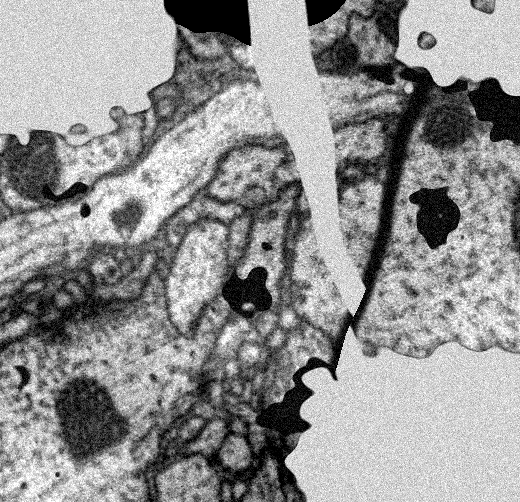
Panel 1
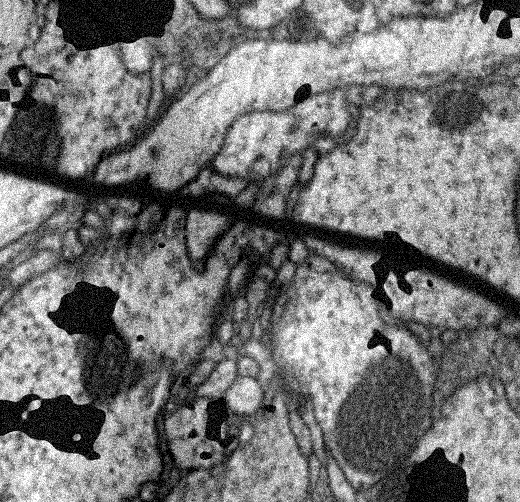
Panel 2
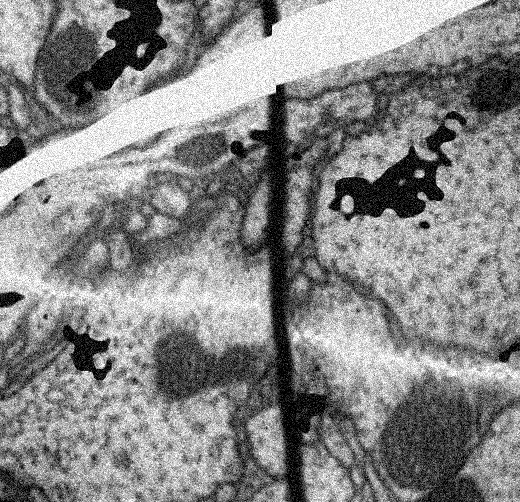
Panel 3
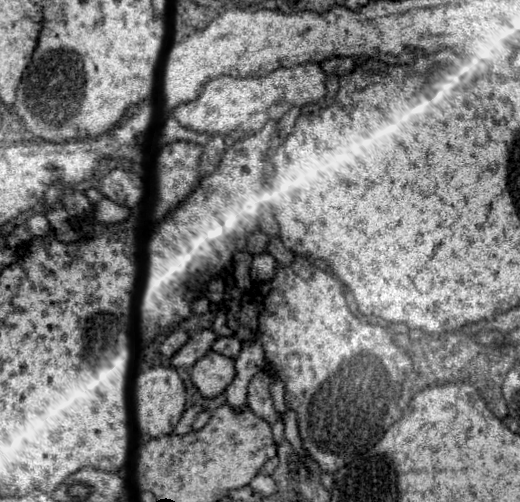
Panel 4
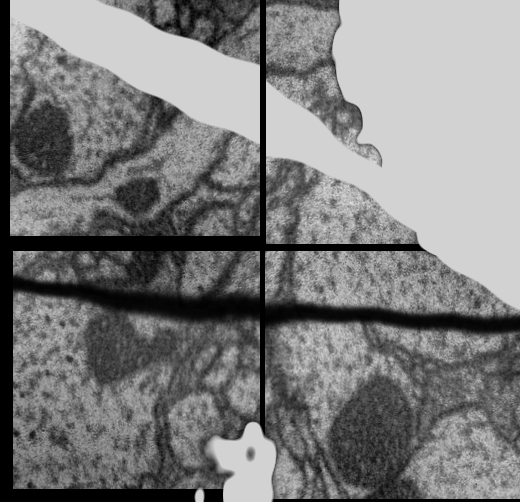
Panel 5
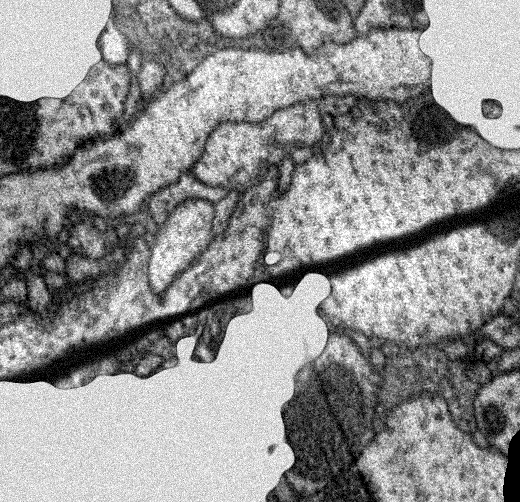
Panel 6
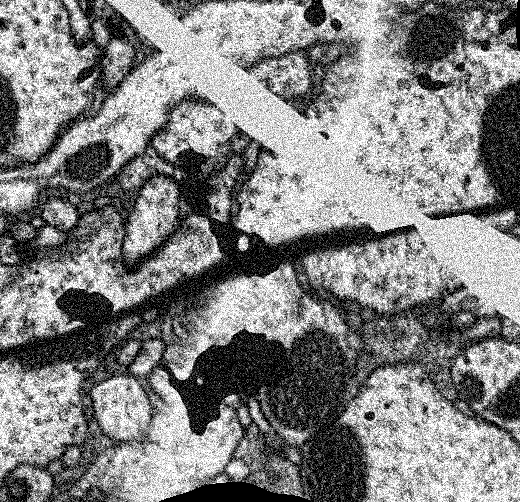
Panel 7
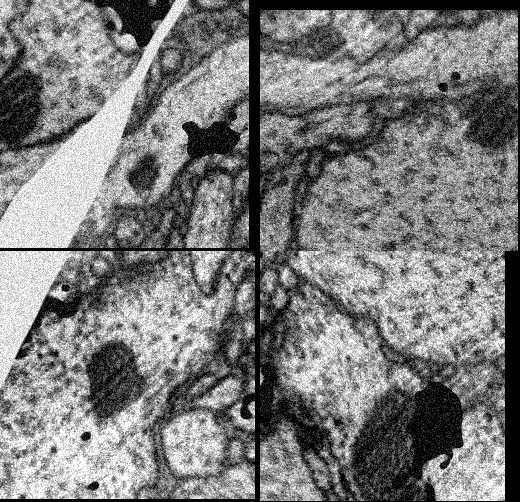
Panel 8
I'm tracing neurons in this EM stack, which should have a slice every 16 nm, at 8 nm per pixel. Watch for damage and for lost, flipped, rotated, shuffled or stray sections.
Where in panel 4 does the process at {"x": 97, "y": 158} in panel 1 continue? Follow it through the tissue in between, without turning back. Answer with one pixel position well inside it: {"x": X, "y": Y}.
{"x": 100, "y": 50}

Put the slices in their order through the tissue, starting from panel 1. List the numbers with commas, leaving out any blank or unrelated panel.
1, 8, 2, 6, 5, 3, 7, 4

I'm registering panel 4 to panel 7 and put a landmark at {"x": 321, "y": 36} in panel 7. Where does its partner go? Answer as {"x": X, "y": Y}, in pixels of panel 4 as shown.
{"x": 337, "y": 50}

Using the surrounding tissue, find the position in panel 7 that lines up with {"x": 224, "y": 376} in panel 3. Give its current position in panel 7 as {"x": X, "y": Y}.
{"x": 76, "y": 353}

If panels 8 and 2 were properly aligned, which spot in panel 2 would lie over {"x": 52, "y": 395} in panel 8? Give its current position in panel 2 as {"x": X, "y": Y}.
{"x": 39, "y": 375}

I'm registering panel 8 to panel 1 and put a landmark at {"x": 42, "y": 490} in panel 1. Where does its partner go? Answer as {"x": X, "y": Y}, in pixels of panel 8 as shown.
{"x": 69, "y": 453}

